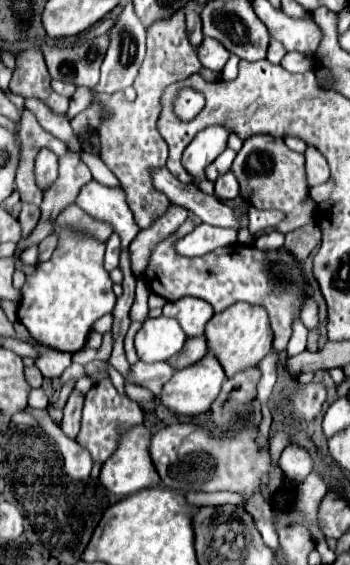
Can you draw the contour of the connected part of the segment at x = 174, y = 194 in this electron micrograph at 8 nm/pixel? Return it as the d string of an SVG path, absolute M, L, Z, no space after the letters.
M168 168L154 170L154 186L162 190L174 204L184 206L206 224L232 228L236 232L240 228L248 228L248 214L238 214L218 198L200 192L196 184L182 184L180 180L172 178Z

